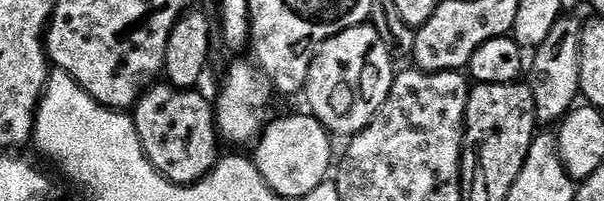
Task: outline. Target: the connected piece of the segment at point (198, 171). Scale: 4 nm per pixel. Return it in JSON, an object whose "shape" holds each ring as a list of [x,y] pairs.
{"shape":[[[165,83],[154,84],[142,92],[131,116],[137,143],[146,159],[156,173],[173,185],[194,185],[212,173],[218,164],[215,113],[201,91],[182,91]]]}

